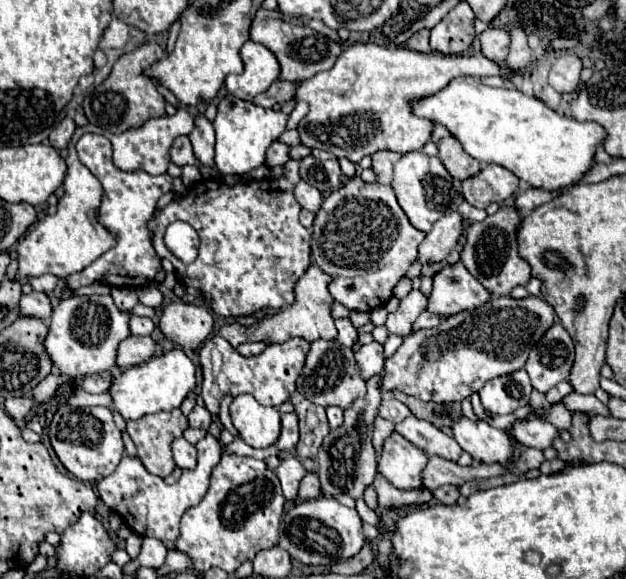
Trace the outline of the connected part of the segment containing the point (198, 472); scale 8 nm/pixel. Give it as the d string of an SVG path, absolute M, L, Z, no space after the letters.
M213 435L201 439L195 445L195 449L197 449L197 467L185 469L181 479L175 485L165 485L161 477L147 473L137 457L123 455L123 461L119 463L115 473L97 481L99 499L111 511L115 511L129 525L129 529L139 537L155 537L163 543L173 543L179 537L179 521L183 513L191 505L197 505L203 499L209 487L209 475L221 459L221 443Z

